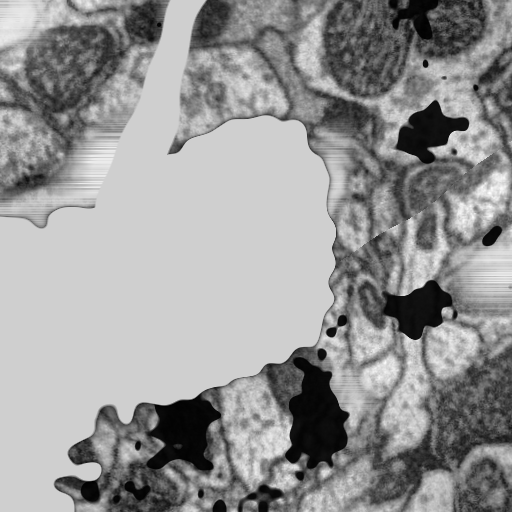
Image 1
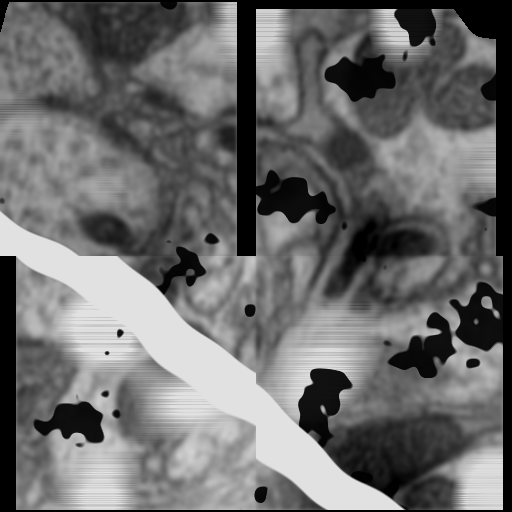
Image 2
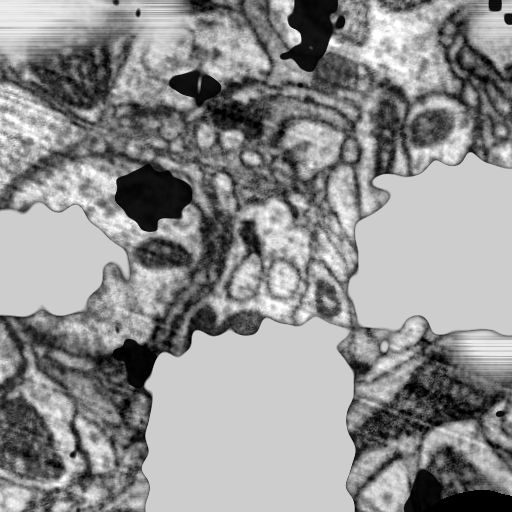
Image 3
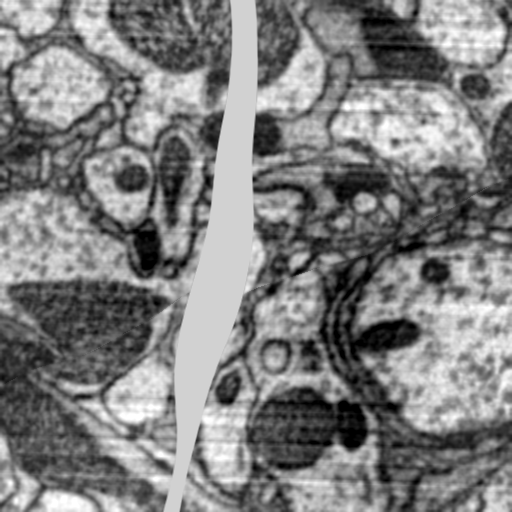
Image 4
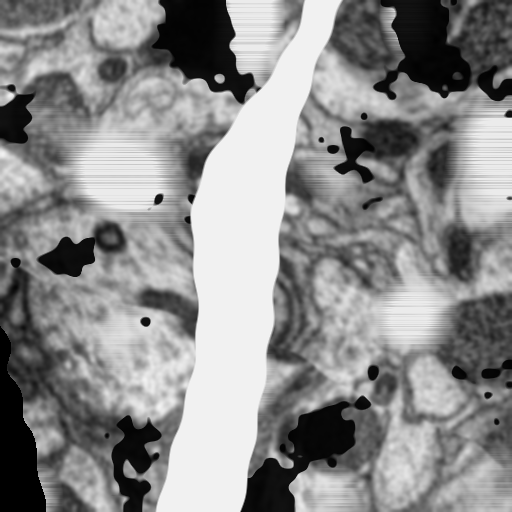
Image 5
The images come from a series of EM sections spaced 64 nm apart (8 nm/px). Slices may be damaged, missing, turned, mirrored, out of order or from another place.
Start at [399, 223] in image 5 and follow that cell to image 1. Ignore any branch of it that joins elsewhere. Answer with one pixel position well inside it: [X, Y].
[357, 183]

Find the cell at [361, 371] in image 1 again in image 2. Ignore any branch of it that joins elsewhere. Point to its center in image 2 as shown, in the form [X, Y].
[230, 433]

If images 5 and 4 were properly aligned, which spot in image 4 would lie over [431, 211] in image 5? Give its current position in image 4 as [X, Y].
[175, 203]

